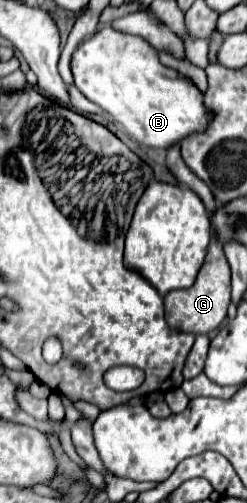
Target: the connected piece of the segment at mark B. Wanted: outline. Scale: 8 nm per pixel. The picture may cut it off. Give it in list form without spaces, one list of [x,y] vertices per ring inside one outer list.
[[[102,26],[96,34],[80,42],[80,46],[72,54],[70,68],[74,74],[76,88],[90,102],[106,110],[112,116],[112,120],[118,126],[122,126],[132,140],[136,140],[146,148],[168,148],[174,142],[180,142],[184,136],[204,130],[210,120],[204,110],[202,92],[198,92],[196,86],[188,82],[184,76],[180,76],[178,72],[172,72],[170,68],[162,66],[158,60],[158,52],[140,36],[118,32],[112,26]]]

